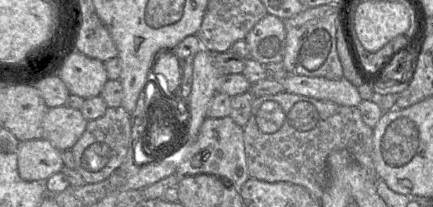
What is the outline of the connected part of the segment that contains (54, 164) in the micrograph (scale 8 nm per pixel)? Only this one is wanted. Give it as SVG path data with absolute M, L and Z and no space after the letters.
M44 138L19 142L16 150L18 172L25 181L46 181L61 172L61 151Z

